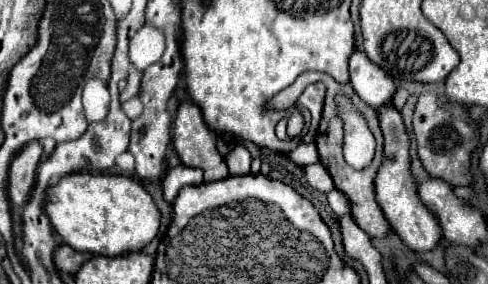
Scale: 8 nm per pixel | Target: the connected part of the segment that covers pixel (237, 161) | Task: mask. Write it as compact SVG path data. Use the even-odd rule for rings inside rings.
M237 145L225 155L225 163L231 175L249 175L251 169L251 155L243 145Z

